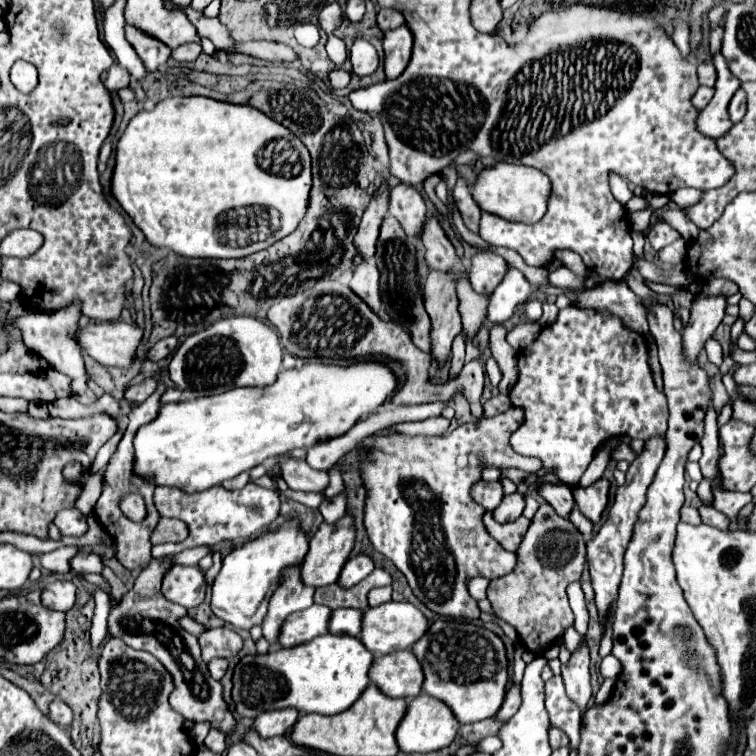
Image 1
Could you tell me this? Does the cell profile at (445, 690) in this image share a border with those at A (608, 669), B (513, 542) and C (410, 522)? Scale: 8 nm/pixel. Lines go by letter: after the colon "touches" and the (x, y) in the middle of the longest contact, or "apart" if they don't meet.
A: apart
B: apart
C: touches (457, 620)

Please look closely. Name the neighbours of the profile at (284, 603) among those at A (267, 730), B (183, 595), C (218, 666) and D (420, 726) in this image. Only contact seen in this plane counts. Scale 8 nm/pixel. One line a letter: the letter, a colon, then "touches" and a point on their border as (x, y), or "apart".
A: apart
B: apart
C: apart
D: apart

